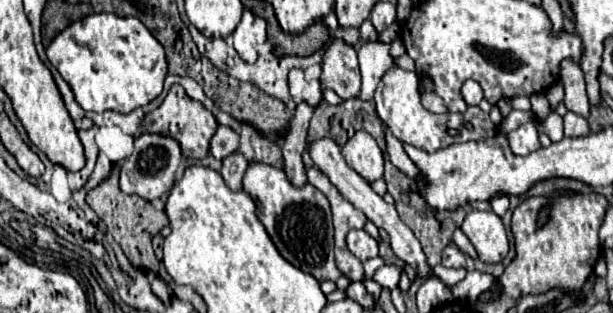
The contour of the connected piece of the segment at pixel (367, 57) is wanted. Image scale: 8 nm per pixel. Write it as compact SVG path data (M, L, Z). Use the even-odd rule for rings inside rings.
M382 42L364 44L358 50L360 60L360 74L362 74L362 90L358 94L360 100L372 100L376 84L384 76L384 72L394 64L390 56L390 46Z

